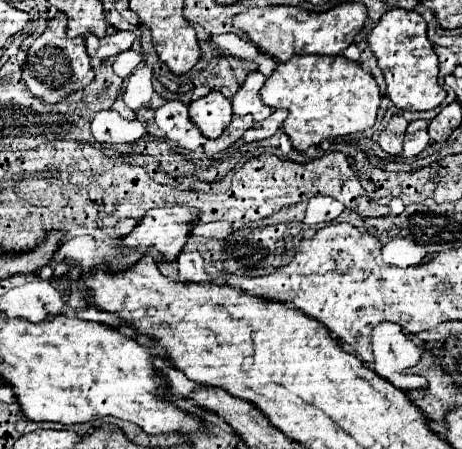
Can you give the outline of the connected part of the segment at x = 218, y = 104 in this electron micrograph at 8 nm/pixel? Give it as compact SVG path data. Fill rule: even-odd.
M211 91L209 95L189 103L189 117L207 139L217 139L229 125L233 107L221 91Z

